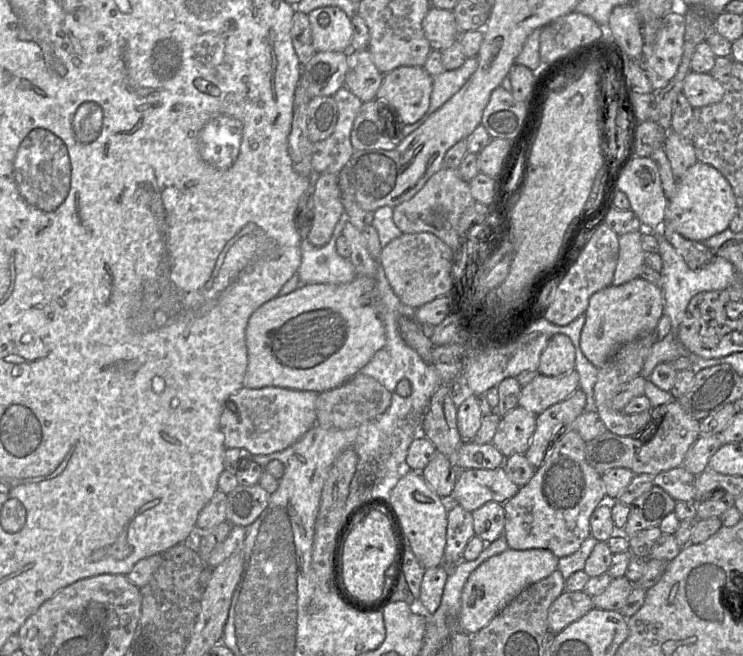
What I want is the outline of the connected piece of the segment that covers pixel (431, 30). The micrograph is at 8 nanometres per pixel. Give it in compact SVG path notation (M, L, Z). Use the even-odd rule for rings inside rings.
M431 7L422 27L432 49L443 51L459 40L460 32L452 10Z

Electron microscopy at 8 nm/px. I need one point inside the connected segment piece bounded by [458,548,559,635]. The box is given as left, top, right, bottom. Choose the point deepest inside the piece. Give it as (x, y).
(496, 582)

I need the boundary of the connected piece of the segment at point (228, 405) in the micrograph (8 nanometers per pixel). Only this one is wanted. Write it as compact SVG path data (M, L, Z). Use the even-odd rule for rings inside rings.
M242 387L223 401L220 428L225 448L243 448L252 455L267 455L286 449L316 425L318 394L281 387Z

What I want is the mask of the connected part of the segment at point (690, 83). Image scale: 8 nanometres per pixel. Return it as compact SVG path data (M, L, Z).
M690 71L683 81L683 94L693 108L720 102L727 87L713 78L710 73Z

